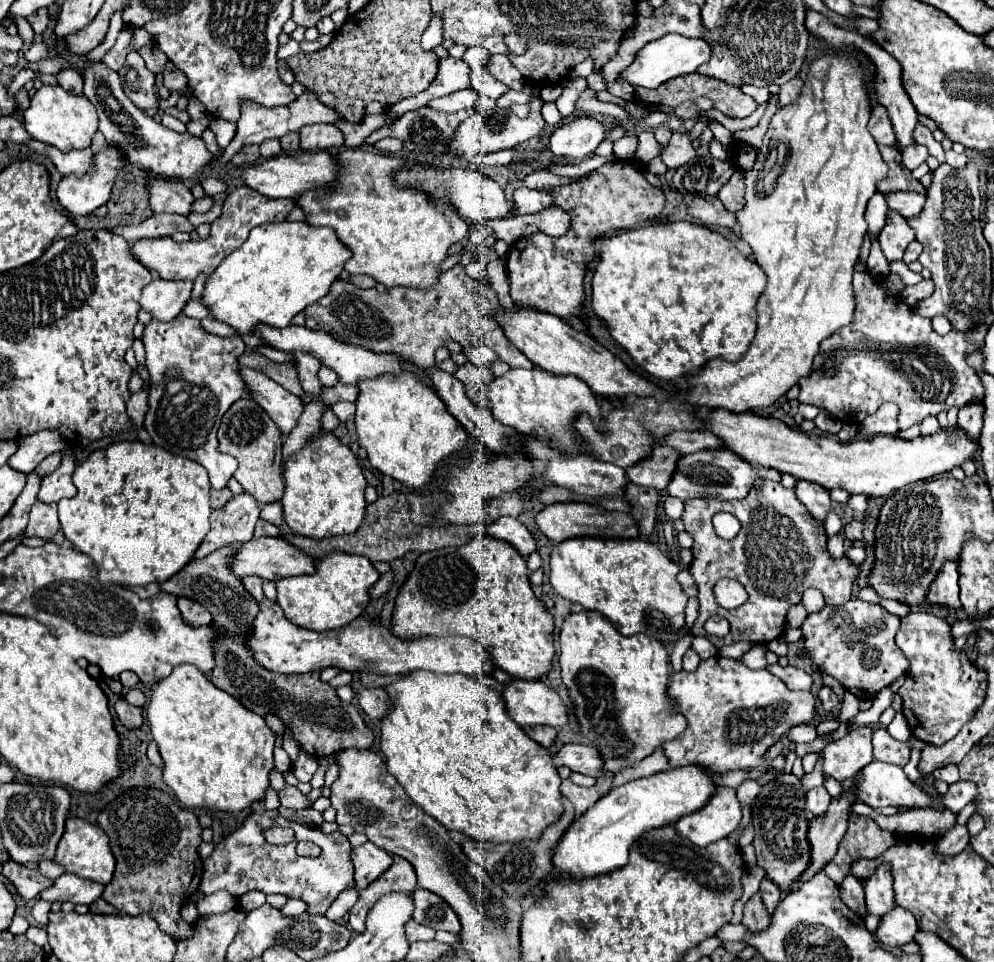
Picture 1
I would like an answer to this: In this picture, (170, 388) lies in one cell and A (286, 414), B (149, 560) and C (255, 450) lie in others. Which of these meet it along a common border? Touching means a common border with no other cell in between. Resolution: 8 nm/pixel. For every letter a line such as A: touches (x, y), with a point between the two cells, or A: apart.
A: touches (242, 379)
B: touches (187, 458)
C: touches (218, 439)

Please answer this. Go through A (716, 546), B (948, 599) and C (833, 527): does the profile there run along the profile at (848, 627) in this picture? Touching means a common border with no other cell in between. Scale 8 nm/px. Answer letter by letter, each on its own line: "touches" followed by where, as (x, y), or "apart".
A: touches (839, 604)
B: apart
C: apart

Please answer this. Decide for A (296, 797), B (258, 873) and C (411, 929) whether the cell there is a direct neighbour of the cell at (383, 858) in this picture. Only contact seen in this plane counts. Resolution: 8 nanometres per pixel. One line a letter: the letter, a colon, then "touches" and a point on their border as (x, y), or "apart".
A: apart
B: touches (353, 867)
C: apart

